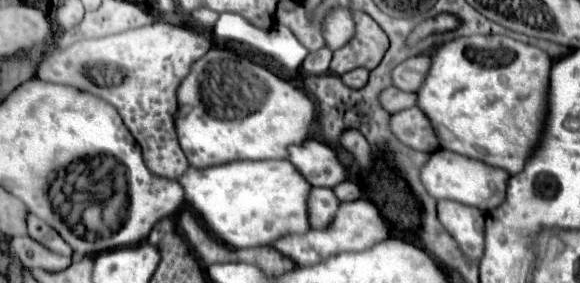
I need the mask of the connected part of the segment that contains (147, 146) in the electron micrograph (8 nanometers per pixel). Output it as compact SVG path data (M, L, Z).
M156 21L124 33L78 41L72 47L56 49L40 63L38 77L52 83L72 85L112 103L142 147L142 157L150 173L156 177L178 179L190 165L180 149L174 127L174 115L178 111L176 89L188 75L192 63L206 55L210 47L210 39L202 33L184 25Z

